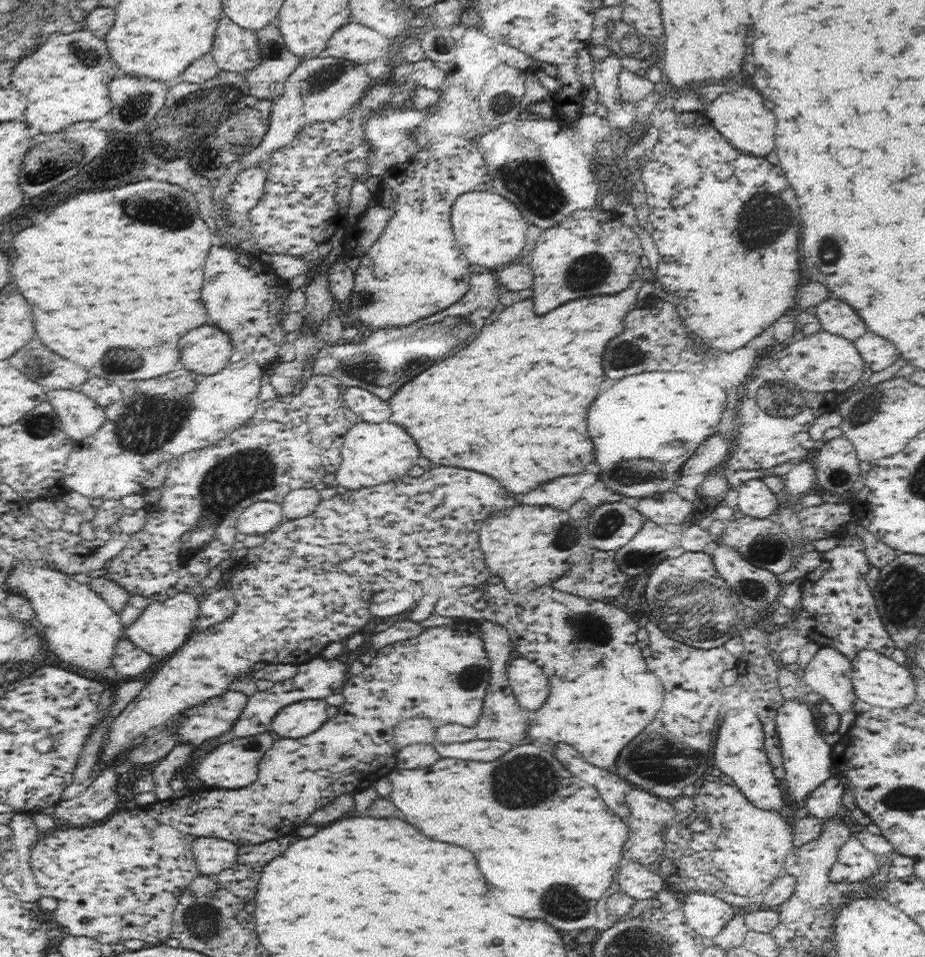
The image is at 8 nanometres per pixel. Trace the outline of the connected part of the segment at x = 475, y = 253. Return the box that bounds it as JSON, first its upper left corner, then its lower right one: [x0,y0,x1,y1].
[452,192,526,268]

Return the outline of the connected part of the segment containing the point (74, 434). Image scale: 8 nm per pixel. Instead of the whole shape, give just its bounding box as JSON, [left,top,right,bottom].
[46,389,105,443]

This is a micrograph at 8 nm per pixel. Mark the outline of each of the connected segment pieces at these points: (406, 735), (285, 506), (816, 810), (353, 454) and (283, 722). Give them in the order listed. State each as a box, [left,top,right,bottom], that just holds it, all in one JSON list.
[[394,718,438,750],[281,488,327,520],[804,774,843,820],[329,421,420,490],[269,700,333,739]]

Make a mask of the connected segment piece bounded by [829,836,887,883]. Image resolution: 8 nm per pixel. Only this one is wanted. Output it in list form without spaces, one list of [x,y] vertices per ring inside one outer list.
[[[852,836],[840,847],[836,864],[832,865],[829,875],[836,883],[855,883],[856,880],[878,875],[886,864]]]

